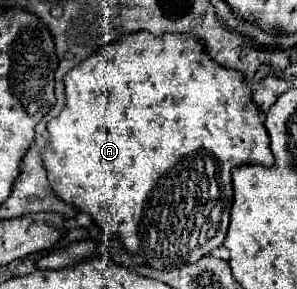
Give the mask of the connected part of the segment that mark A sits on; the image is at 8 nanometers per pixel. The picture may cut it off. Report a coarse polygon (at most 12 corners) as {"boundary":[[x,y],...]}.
{"boundary":[[191,34],[65,76],[51,188],[157,270],[223,244],[273,166],[245,76]]}

